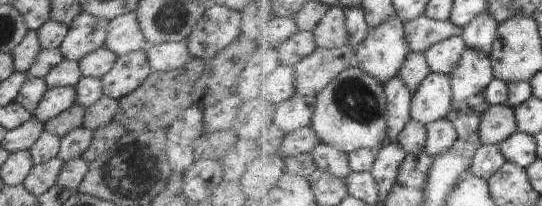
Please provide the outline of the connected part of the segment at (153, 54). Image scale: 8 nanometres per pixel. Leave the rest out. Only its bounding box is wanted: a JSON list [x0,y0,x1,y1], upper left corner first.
[147,41,192,72]

